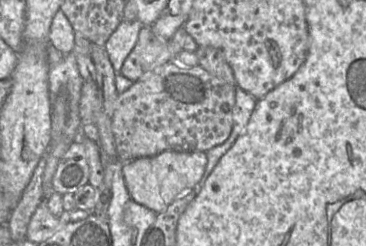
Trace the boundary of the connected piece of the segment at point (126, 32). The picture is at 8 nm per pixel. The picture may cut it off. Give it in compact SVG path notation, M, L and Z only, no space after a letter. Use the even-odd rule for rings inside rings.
M123 20L107 40L104 48L116 73L135 47L139 32L145 26L140 20Z

